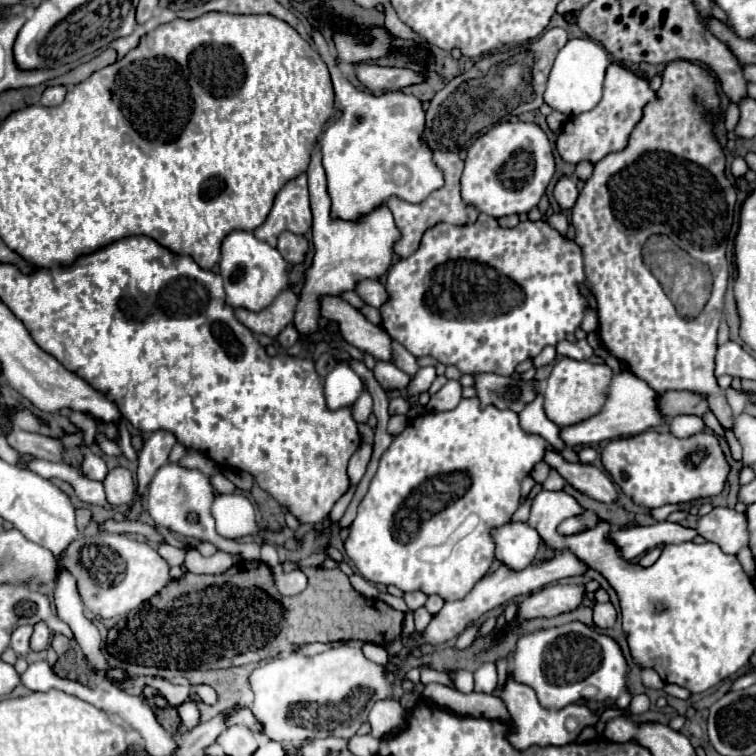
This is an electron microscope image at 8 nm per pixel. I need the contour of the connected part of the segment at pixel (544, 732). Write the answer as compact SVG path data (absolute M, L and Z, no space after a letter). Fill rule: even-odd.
M511 669L507 671L507 679L505 679L503 687L495 689L493 695L503 701L505 709L509 713L509 719L507 719L507 727L509 727L507 739L509 739L509 743L517 751L525 751L531 745L539 745L539 747L549 747L549 745L563 747L565 743L573 743L575 741L575 735L565 731L565 719L567 717L587 717L587 727L595 727L599 723L599 715L593 713L589 707L585 707L581 703L573 703L573 705L567 705L563 709L547 709L547 707L543 707L537 701L535 691L529 685L517 683L517 679L513 677L513 671Z

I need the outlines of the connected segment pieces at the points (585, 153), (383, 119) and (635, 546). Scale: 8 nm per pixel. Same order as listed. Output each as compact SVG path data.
M609 63L605 83L603 83L603 97L597 107L587 113L571 117L561 133L557 135L557 151L567 163L591 161L597 163L611 151L621 151L627 145L627 137L633 131L635 123L641 119L643 105L655 97L655 91L649 89L649 83L635 75L621 63Z
M333 75L333 91L335 109L339 109L341 115L325 127L319 141L327 175L327 191L333 203L333 219L361 219L361 215L369 215L369 211L383 207L389 197L399 197L407 203L423 203L443 185L443 171L433 163L433 151L429 151L429 147L425 147L425 139L421 139L421 131L425 129L425 109L417 97L401 91L371 95L339 75Z
M671 521L653 523L647 527L629 527L629 529L611 531L611 539L621 547L625 559L637 559L645 551L657 545L693 541L695 537L697 537L697 529Z

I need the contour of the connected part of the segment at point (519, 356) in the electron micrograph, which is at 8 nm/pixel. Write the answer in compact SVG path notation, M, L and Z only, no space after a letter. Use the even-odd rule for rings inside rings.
M479 215L475 223L469 225L433 225L425 231L419 249L407 257L407 259L399 259L387 273L387 293L389 293L389 301L379 309L383 315L383 327L385 331L399 341L409 353L413 353L415 357L433 357L443 365L457 365L463 373L497 373L497 375L511 375L515 365L537 357L547 345L557 345L559 341L563 341L567 337L567 333L575 333L575 329L581 325L585 311L587 311L587 297L581 293L579 285L589 285L587 283L587 275L585 275L585 267L583 267L583 255L581 255L581 247L561 235L557 229L553 229L547 221L539 219L539 221L521 221L517 227L511 229L503 229L499 227L497 219L489 217L489 215Z

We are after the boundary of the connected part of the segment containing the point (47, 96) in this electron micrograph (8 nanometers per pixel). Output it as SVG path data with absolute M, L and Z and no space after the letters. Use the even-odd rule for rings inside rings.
M61 85L59 87L49 87L49 89L45 89L45 93L41 97L41 105L45 105L45 107L61 105L63 99L65 99L65 93L67 93L67 89L61 87Z

